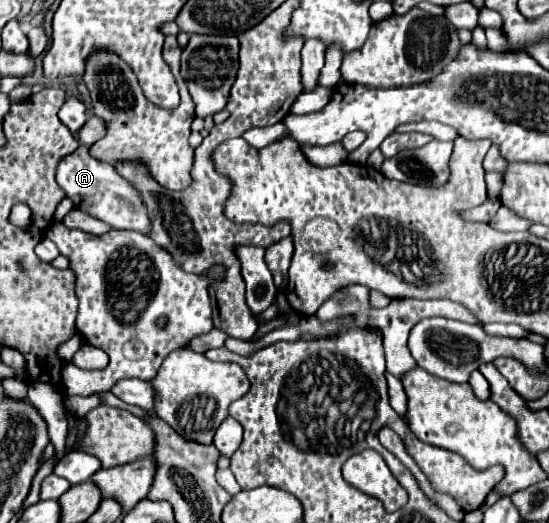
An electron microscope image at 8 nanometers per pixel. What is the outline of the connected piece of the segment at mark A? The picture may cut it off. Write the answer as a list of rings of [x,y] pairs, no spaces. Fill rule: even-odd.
[[[81,144],[73,154],[67,154],[57,164],[57,184],[65,190],[65,196],[75,204],[75,208],[107,222],[117,230],[137,230],[149,234],[149,218],[147,210],[137,194],[137,190],[121,178],[111,164],[101,162],[89,154],[89,146]]]

